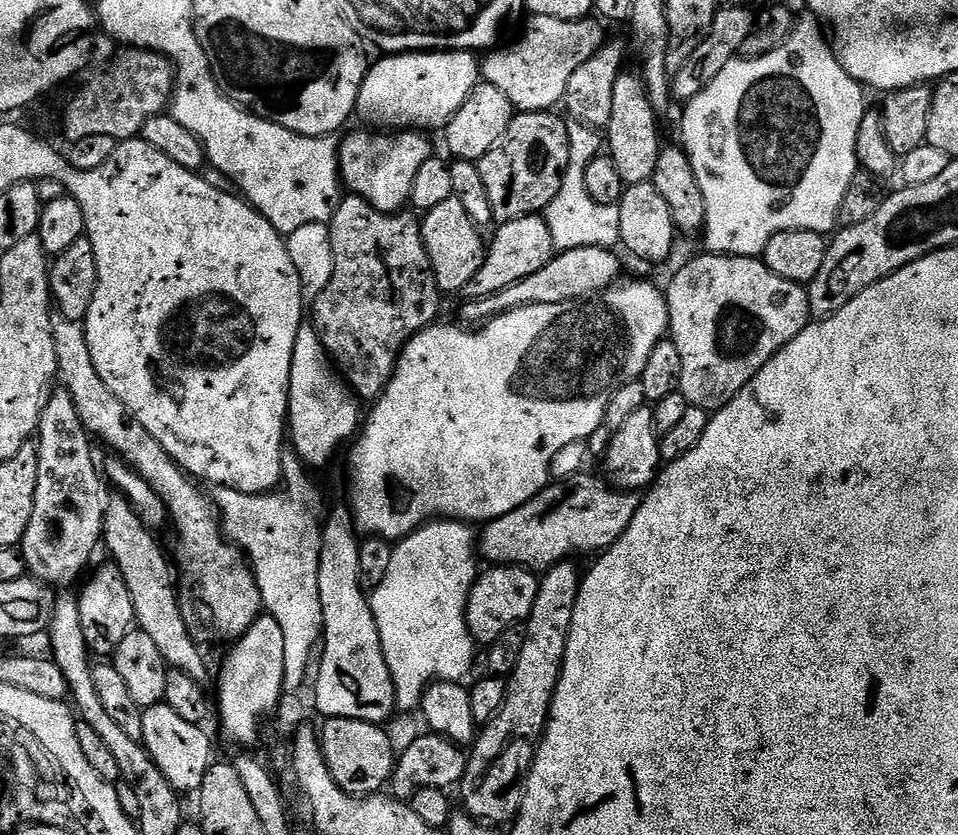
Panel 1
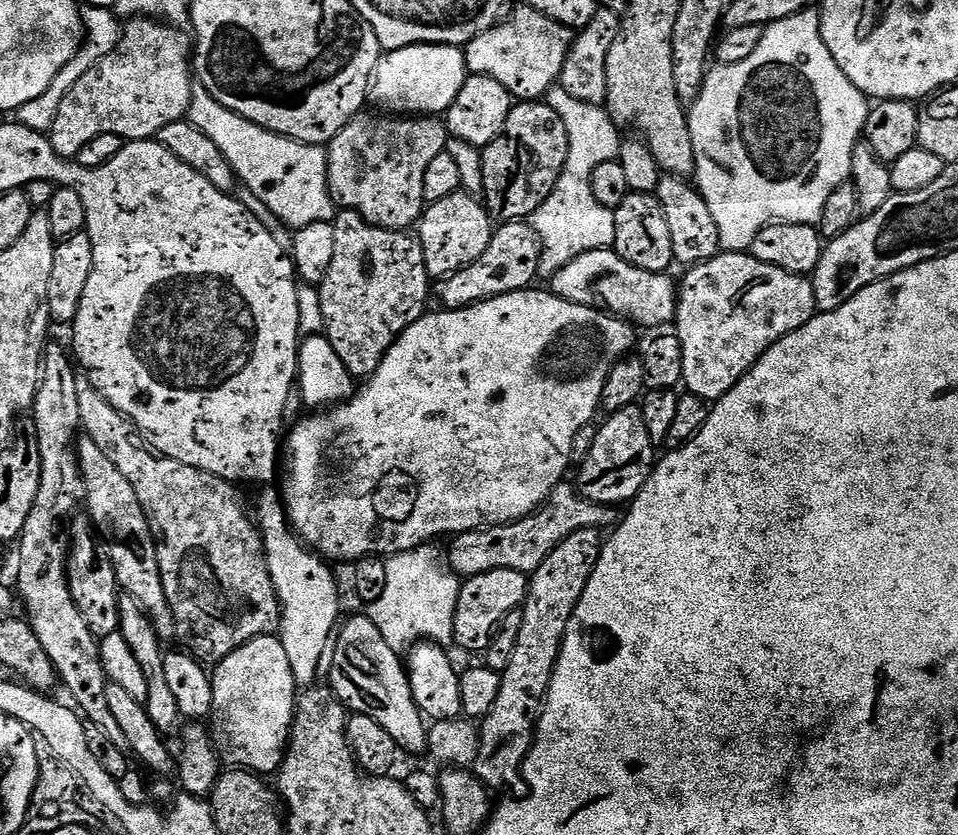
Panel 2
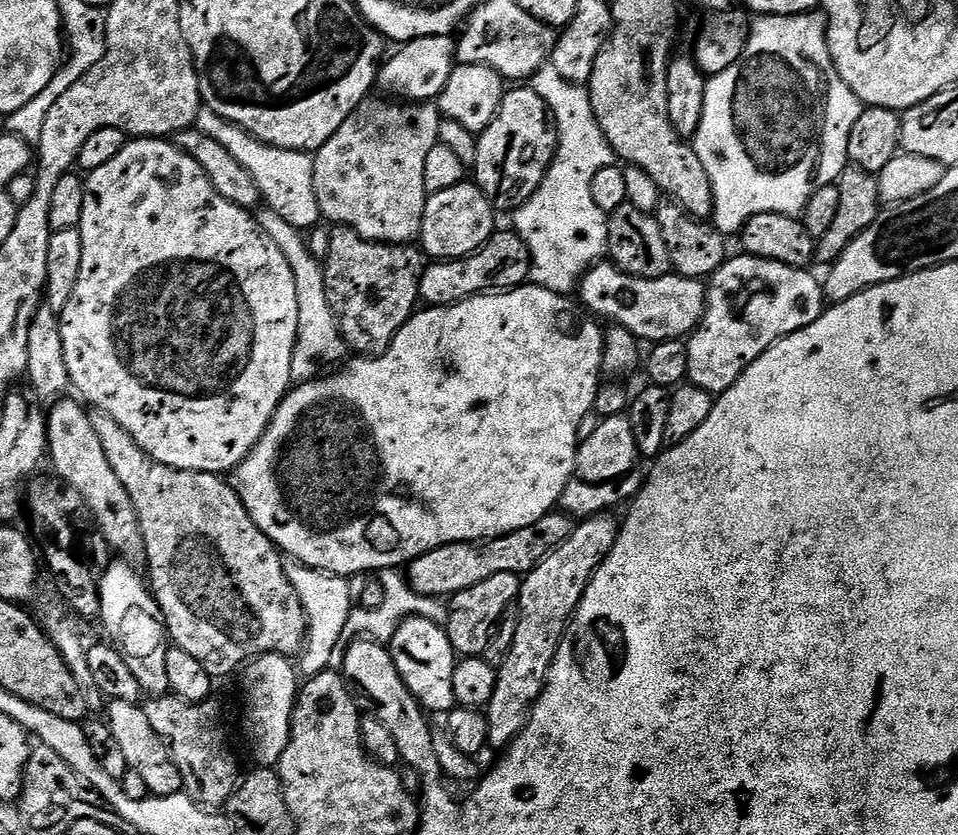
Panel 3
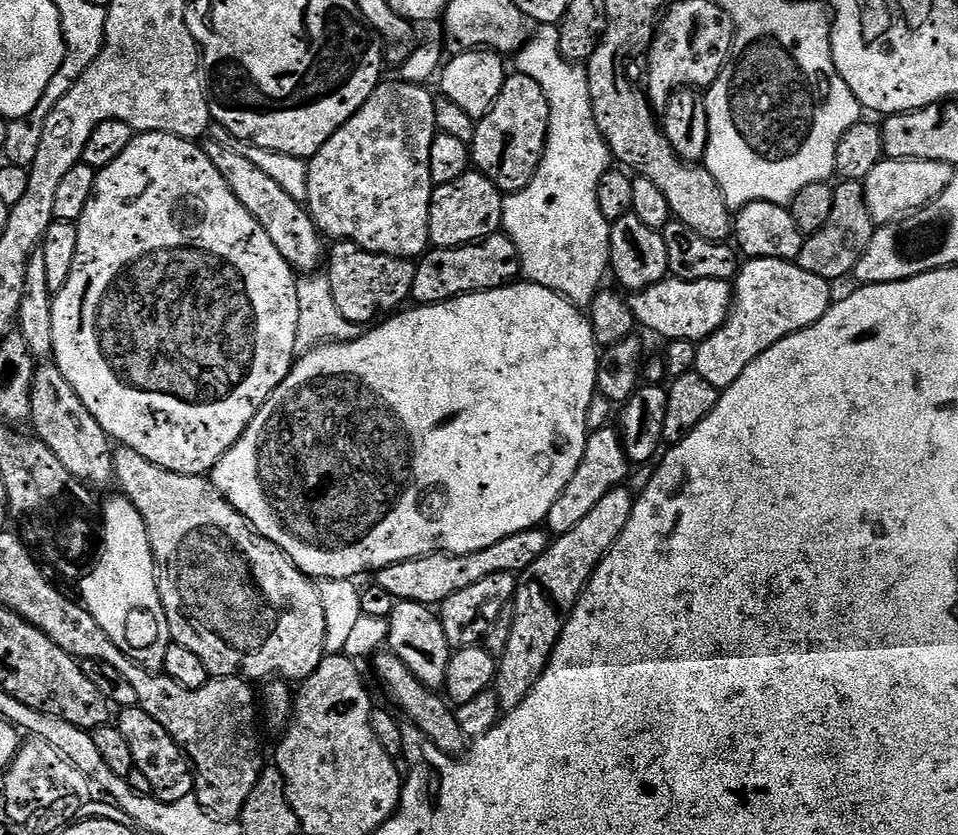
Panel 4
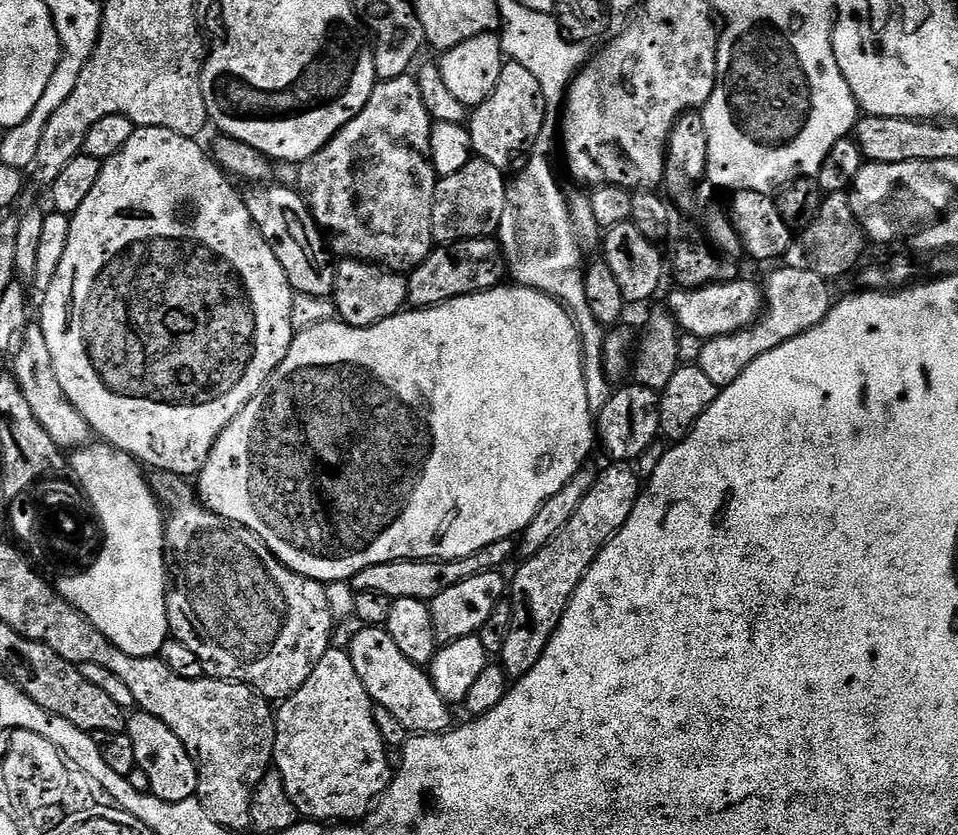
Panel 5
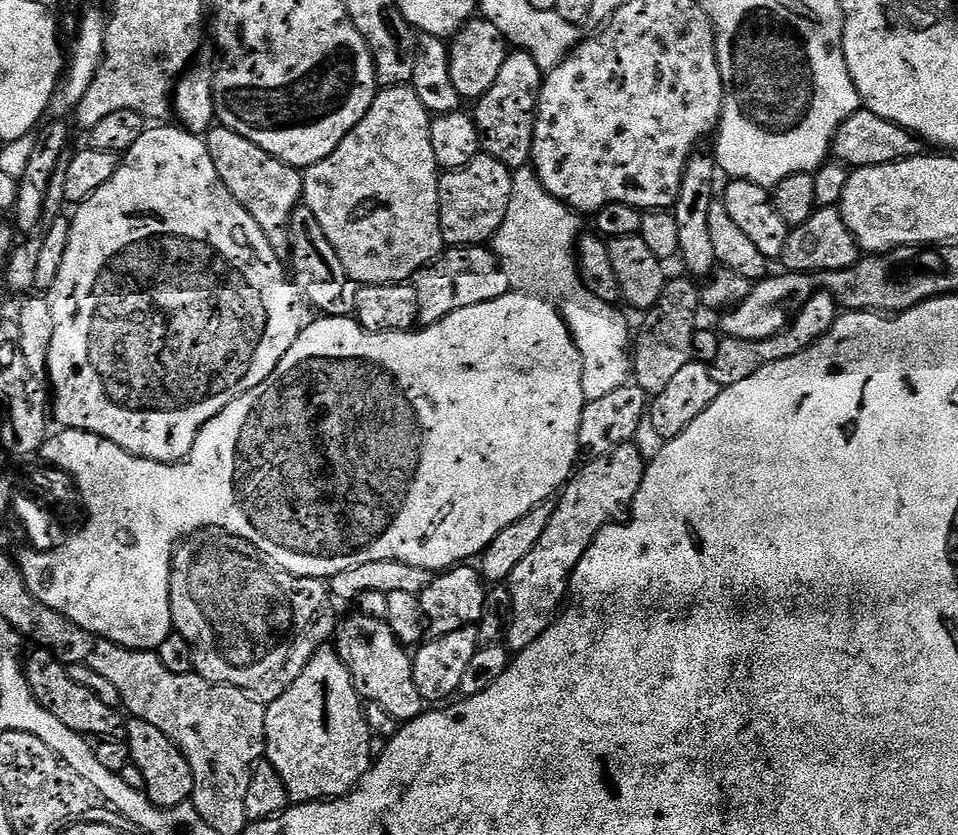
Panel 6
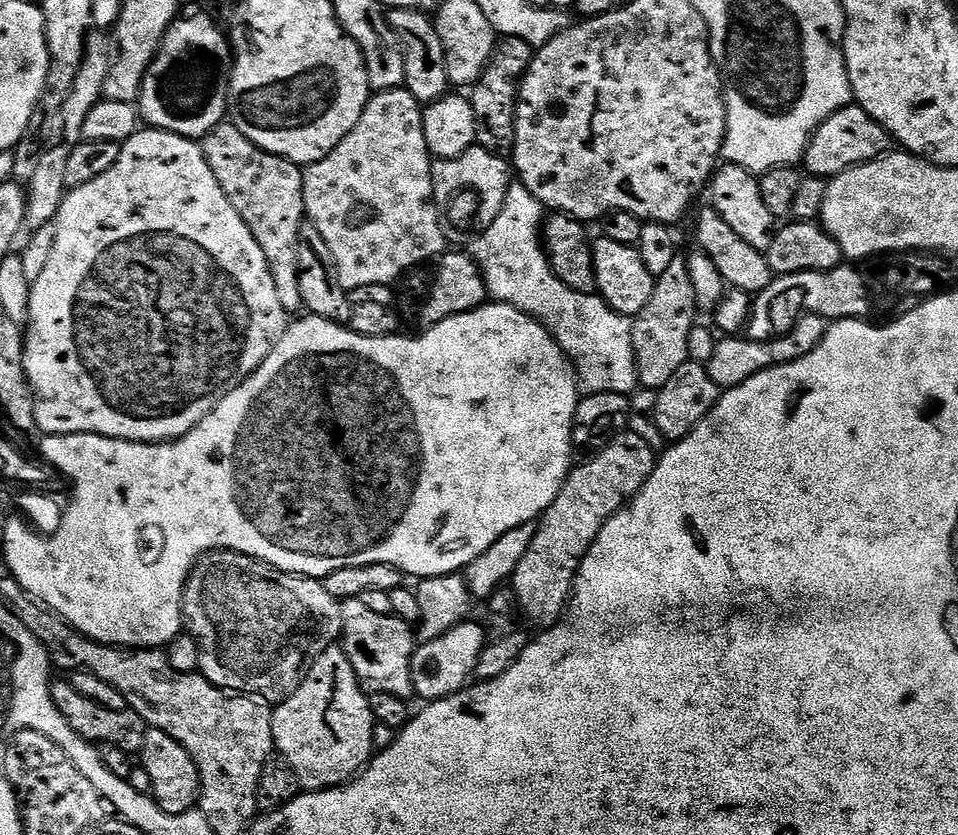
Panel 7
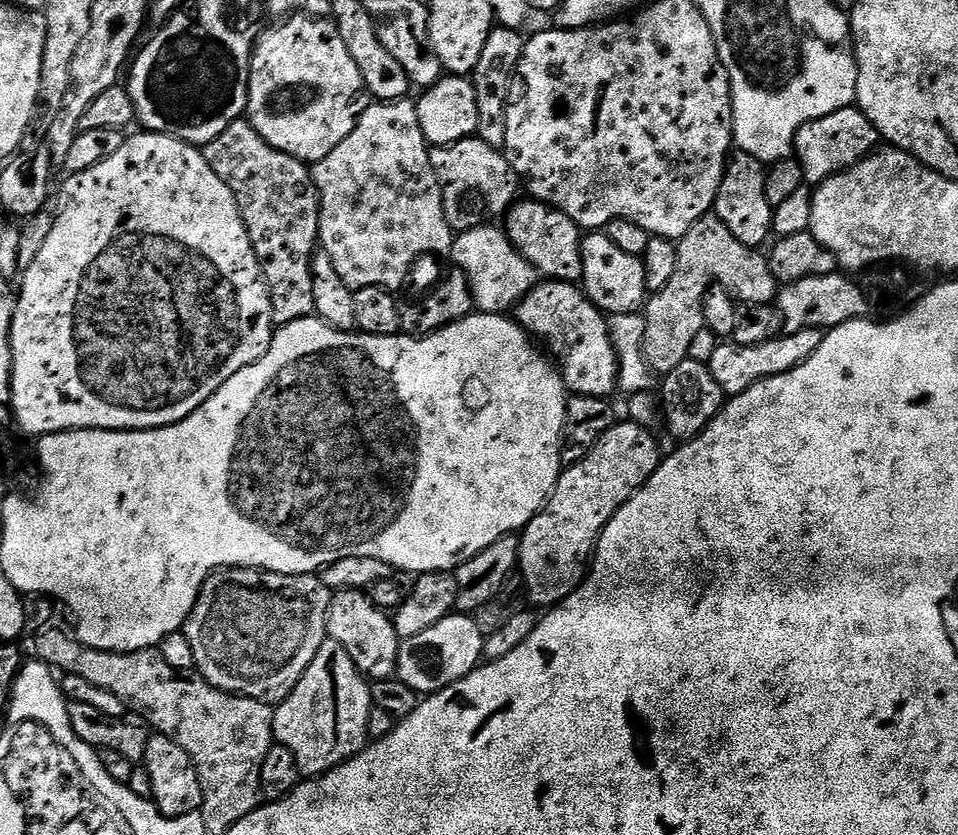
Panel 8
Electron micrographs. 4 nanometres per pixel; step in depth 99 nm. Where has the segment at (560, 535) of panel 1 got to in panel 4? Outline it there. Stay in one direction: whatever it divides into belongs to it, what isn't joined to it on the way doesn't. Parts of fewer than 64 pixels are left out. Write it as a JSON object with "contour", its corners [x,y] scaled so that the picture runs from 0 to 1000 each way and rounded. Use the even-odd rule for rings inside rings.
{"contour":[[[567,631],[554,632],[532,644],[524,644],[524,649],[507,654],[507,659],[495,659],[481,666],[465,666],[461,661],[452,661],[449,666],[437,666],[408,675],[391,686],[390,699],[403,707],[413,721],[423,719],[458,726],[466,716],[470,716],[470,711],[478,711],[478,707],[486,707],[486,702],[495,702],[495,697],[503,697],[503,692],[525,685],[547,685],[554,675],[562,673],[562,668],[566,668],[573,650],[573,638]]]}

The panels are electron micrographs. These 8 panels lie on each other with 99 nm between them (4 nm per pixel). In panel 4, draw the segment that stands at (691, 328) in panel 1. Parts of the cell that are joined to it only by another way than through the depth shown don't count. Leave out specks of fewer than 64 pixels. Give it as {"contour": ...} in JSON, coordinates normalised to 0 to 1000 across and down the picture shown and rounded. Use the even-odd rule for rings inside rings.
{"contour":[[[795,309],[773,315],[763,344],[764,368],[760,370],[760,380],[757,381],[756,389],[725,413],[724,443],[741,462],[749,467],[761,465],[766,457],[770,457],[775,443],[779,443],[779,438],[783,438],[783,434],[790,431],[796,422],[804,419],[804,414],[816,410],[830,398],[836,398],[838,393],[843,393],[847,388],[852,388],[871,363],[870,341],[865,337],[854,333],[854,328],[846,328],[837,323],[826,311]]]}

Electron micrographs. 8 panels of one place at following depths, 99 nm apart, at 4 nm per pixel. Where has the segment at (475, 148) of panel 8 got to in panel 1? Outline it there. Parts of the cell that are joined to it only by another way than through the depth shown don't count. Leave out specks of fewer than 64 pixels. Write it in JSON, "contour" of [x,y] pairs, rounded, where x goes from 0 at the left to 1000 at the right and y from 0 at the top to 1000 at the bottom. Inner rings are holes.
{"contour":[[[471,235],[466,242],[453,247],[453,251],[442,255],[438,279],[451,315],[451,327],[460,351],[483,351],[484,344],[503,323],[503,314],[507,301],[507,287],[504,287],[502,274],[486,256],[482,242],[476,235]]]}

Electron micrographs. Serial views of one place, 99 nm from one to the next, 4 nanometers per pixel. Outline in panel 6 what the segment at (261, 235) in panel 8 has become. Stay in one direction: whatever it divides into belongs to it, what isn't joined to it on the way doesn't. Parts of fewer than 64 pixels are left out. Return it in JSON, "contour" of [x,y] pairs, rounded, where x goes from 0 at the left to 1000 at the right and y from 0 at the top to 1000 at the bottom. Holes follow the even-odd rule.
{"contour":[[[233,151],[218,153],[215,171],[219,180],[219,189],[223,194],[223,204],[228,204],[228,213],[232,213],[236,228],[240,228],[240,232],[248,237],[248,242],[258,251],[261,261],[269,266],[286,304],[293,309],[300,308],[305,299],[305,254],[314,243],[317,234],[317,212],[314,202],[305,201],[299,194],[278,184],[278,180],[273,180],[273,175],[265,175],[261,165],[253,165],[253,160]]]}

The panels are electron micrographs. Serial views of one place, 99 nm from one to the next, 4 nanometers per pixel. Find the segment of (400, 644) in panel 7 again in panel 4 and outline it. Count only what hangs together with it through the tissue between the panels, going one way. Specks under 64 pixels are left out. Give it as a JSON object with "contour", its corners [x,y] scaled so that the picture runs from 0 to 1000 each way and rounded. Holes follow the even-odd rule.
{"contour":[[[397,778],[387,787],[386,794],[389,802],[397,808],[397,819],[401,823],[402,831],[430,861],[429,866],[437,872],[445,884],[449,884],[449,889],[453,889],[453,893],[457,893],[459,901],[479,908],[490,899],[490,887],[482,869],[478,869],[475,851],[466,842],[465,835],[458,828],[436,817],[436,812],[428,807],[428,798],[424,798],[420,788],[415,788],[407,778]]]}

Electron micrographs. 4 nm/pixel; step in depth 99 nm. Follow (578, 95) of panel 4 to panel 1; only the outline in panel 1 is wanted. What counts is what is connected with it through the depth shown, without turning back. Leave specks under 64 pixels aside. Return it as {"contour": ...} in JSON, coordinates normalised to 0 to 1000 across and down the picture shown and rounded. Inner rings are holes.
{"contour":[[[597,146],[593,149],[593,164],[595,194],[591,199],[587,223],[578,242],[574,242],[574,247],[566,255],[570,271],[574,271],[574,285],[578,285],[578,295],[585,302],[604,297],[642,298],[647,292],[647,250],[641,244],[628,247],[620,242],[620,237],[616,237],[612,229],[612,199],[616,199],[620,188],[627,186],[627,159],[611,149]]]}

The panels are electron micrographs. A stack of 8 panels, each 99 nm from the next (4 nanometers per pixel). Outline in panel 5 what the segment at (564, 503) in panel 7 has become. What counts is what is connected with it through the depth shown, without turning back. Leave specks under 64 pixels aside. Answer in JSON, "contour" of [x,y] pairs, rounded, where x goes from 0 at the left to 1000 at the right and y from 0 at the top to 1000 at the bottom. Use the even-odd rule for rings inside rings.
{"contour":[[[643,553],[622,571],[620,582],[603,601],[603,611],[591,625],[591,630],[566,660],[546,672],[547,677],[532,695],[534,721],[534,749],[532,759],[524,774],[521,789],[531,811],[548,810],[566,788],[568,776],[574,769],[578,754],[589,739],[591,726],[599,707],[608,697],[614,679],[622,672],[627,656],[653,630],[662,611],[664,599],[670,588],[670,575],[664,571],[663,559],[651,553]]]}

